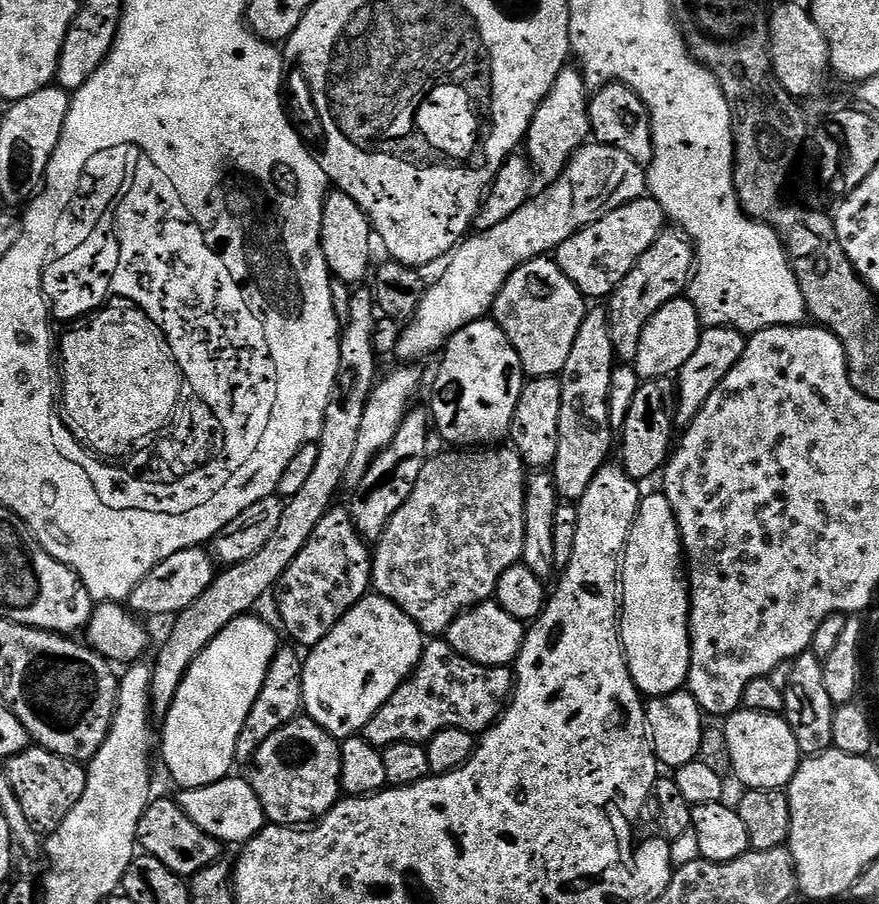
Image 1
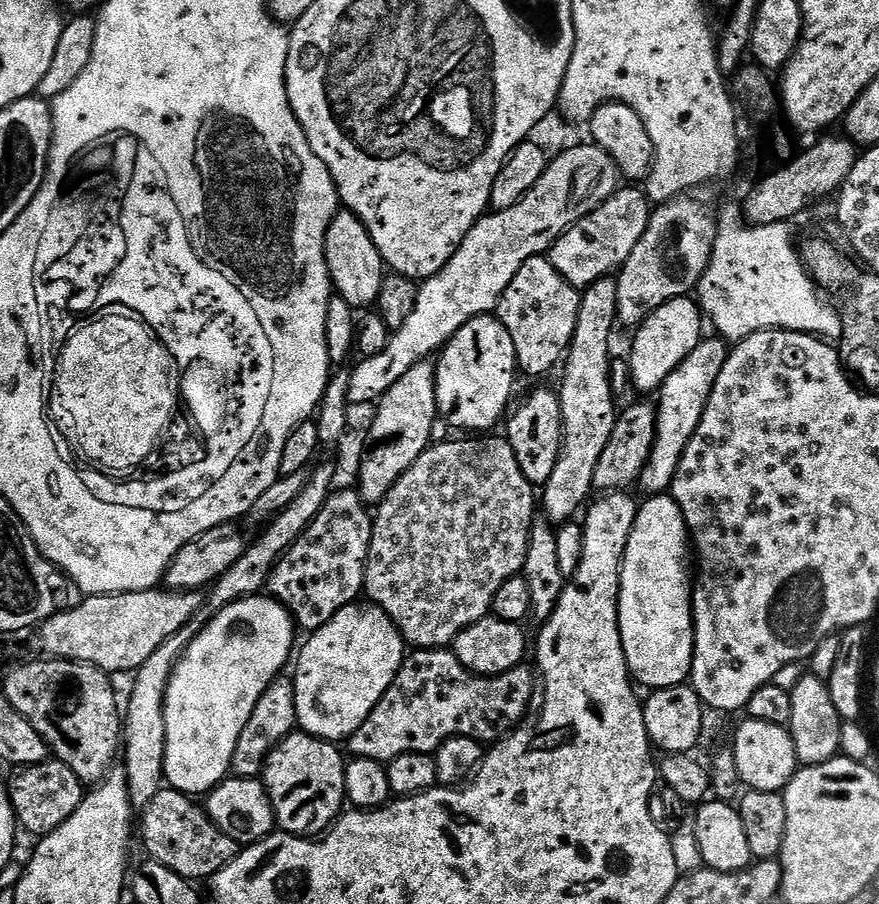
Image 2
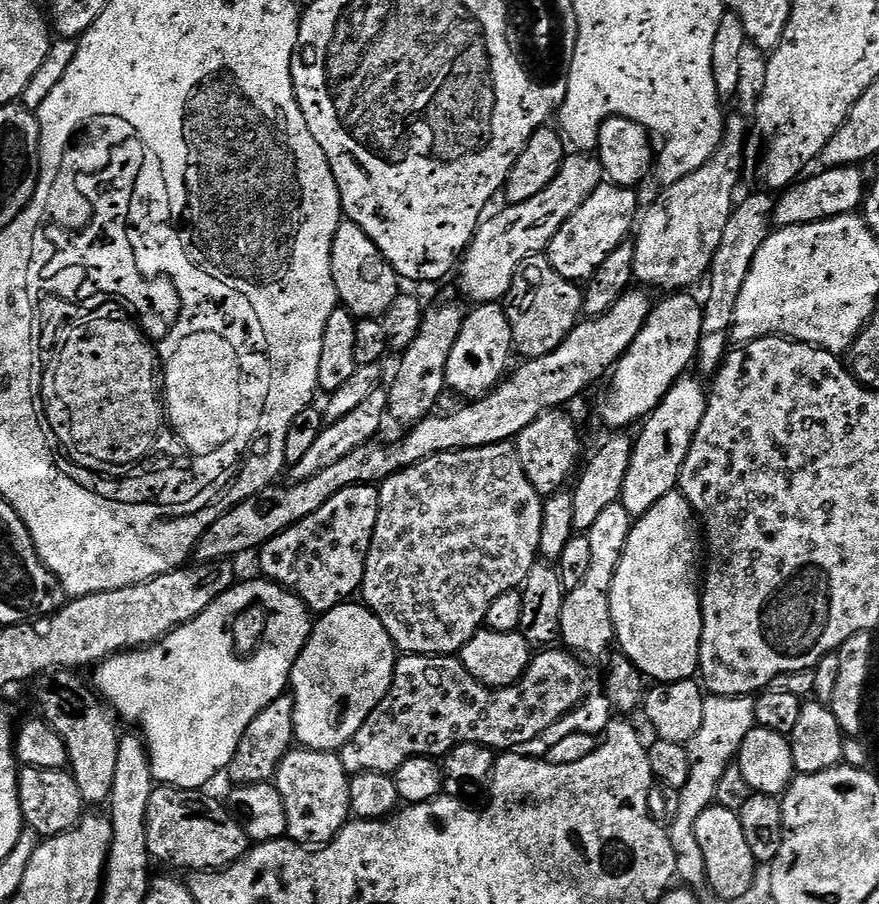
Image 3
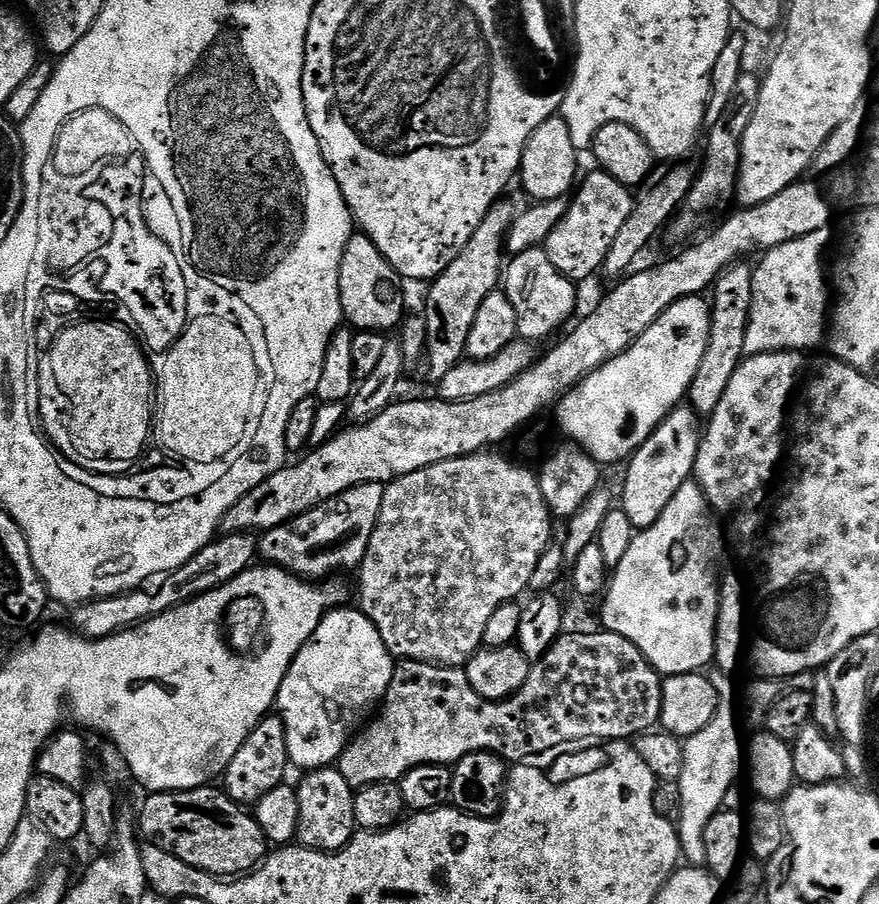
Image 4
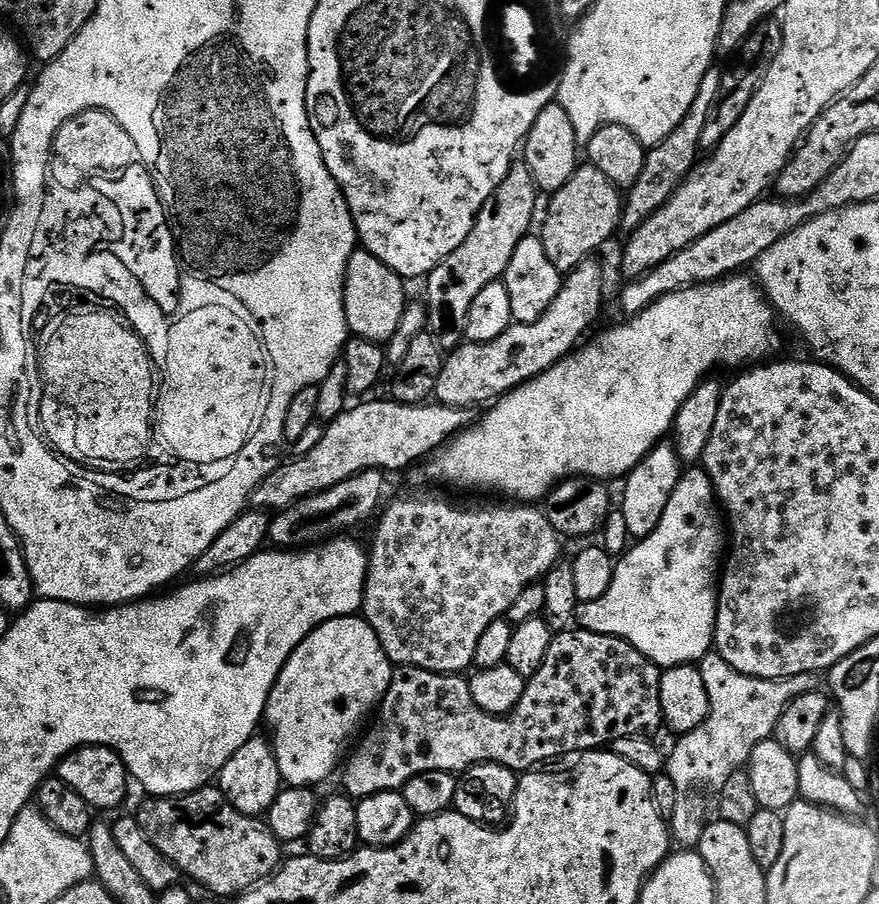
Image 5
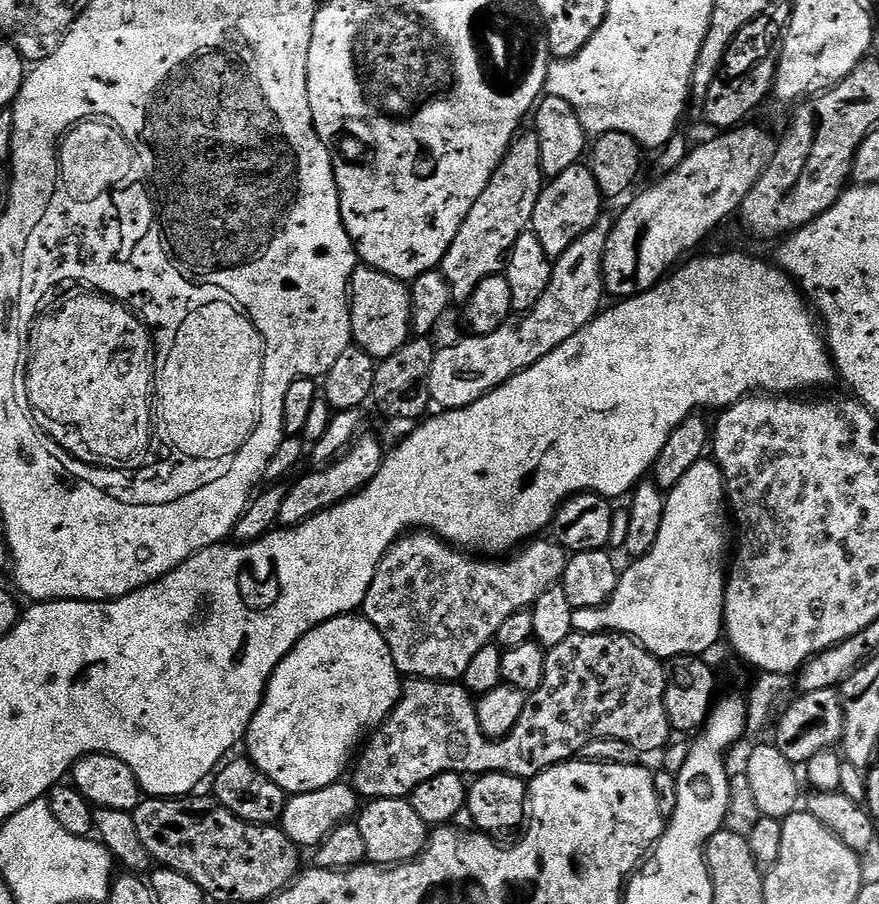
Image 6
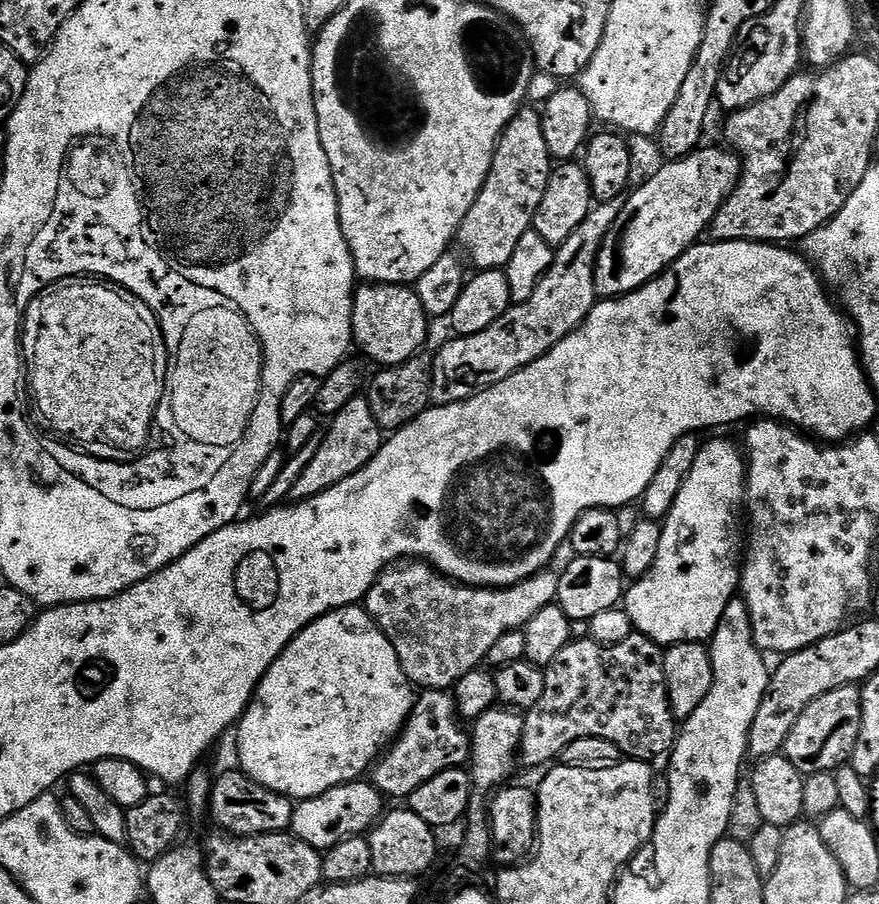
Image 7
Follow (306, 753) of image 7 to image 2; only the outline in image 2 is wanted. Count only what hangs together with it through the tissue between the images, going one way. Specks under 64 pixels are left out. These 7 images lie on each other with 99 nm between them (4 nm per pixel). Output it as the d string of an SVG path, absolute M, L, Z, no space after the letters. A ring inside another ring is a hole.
M357 602L338 610L326 626L307 639L304 645L299 645L294 660L296 723L311 736L347 741L366 722L370 710L374 710L404 665L404 636L377 604Z

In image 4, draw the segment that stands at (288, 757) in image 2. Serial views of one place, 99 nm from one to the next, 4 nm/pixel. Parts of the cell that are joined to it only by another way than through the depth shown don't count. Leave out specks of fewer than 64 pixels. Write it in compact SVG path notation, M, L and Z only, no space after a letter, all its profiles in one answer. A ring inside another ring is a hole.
M329 766L309 771L308 776L296 788L298 798L298 826L296 840L299 847L315 852L341 852L349 844L358 829L354 818L356 792L342 778L339 767Z

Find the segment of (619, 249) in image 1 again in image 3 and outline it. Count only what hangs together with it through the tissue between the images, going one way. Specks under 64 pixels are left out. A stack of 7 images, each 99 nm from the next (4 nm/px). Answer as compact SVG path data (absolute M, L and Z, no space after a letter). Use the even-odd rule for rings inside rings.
M605 182L562 222L562 230L554 234L547 246L546 255L550 266L562 278L573 282L586 282L610 258L610 254L619 244L625 243L638 220L636 195L631 188L620 188L611 182Z

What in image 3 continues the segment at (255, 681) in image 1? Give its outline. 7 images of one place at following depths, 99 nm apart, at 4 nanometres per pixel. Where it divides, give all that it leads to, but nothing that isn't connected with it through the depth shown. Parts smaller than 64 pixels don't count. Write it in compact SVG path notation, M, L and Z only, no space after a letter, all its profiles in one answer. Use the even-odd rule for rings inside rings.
M267 578L259 579L245 584L236 582L195 618L166 633L156 643L117 652L95 665L95 691L121 721L129 720L140 727L138 732L148 746L152 778L157 785L203 789L203 784L227 769L234 750L238 750L238 742L242 742L242 734L246 734L246 726L274 698L285 695L289 687L292 667L310 638L314 616L293 592Z

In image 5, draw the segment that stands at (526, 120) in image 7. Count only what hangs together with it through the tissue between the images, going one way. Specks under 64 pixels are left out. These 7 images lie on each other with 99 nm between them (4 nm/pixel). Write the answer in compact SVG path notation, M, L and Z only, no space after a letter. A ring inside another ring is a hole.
M522 162L513 163L502 186L498 186L495 194L482 206L470 234L466 234L466 242L462 242L454 254L450 254L433 272L428 273L428 328L445 349L460 347L466 314L470 314L474 298L486 286L497 283L503 277L506 266L510 266L510 258L514 258L514 250L518 250L518 242L522 242L522 238L533 231L536 196L538 189L528 167Z

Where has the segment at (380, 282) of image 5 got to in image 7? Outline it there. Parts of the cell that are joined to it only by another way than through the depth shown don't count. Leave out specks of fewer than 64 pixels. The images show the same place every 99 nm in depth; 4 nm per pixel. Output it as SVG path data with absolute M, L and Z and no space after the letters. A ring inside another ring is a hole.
M365 283L352 298L352 338L376 366L401 364L421 351L428 340L430 318L411 287L402 284Z

